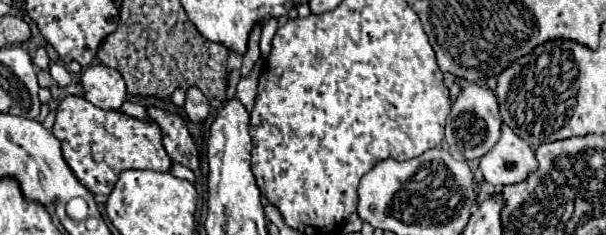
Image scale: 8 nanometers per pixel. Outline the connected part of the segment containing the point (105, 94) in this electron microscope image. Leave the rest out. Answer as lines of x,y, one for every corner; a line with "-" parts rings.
90,65
82,71
80,79
84,87
84,97
102,109
120,109
126,101
126,85
120,71
106,65

